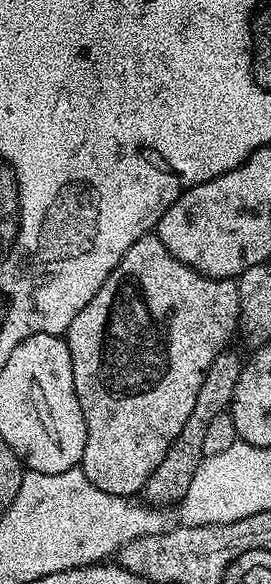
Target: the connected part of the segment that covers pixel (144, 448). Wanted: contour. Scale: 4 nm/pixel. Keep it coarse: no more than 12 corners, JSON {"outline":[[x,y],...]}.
{"outline":[[138,238],[66,333],[79,467],[132,498],[229,347],[235,279]]}

